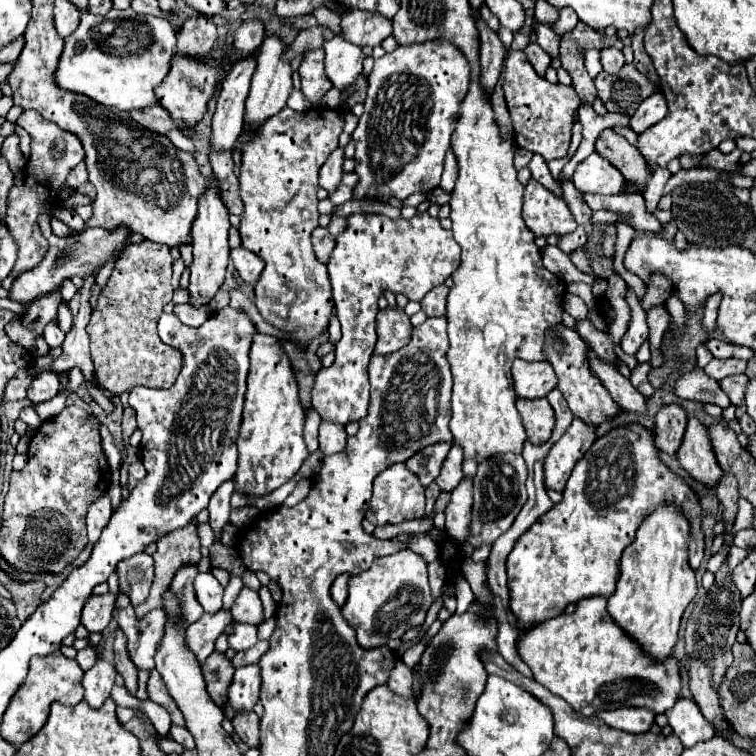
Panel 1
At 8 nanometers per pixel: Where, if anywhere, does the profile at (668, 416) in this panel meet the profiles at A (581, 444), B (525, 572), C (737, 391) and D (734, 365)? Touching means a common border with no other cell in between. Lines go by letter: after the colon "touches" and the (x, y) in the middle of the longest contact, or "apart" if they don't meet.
A: apart
B: touches (654, 440)
C: apart
D: apart

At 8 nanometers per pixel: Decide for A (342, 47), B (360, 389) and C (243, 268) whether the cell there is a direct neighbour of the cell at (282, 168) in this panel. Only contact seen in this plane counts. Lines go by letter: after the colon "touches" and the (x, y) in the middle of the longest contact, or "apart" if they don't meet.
A: touches (354, 84)
B: touches (331, 287)
C: touches (260, 257)

